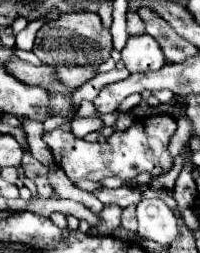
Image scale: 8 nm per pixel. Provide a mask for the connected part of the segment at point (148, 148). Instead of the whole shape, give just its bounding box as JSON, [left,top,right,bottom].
[43,114,177,182]

